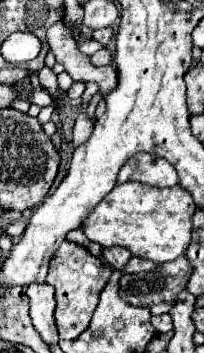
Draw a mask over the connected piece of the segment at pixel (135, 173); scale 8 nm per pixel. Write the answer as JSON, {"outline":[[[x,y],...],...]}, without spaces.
{"outline":[[[138,152],[128,158],[126,164],[120,168],[116,184],[126,184],[130,180],[164,188],[178,184],[178,174],[174,166],[170,166],[170,162],[166,162],[164,158],[158,158],[156,154],[148,152]]]}

